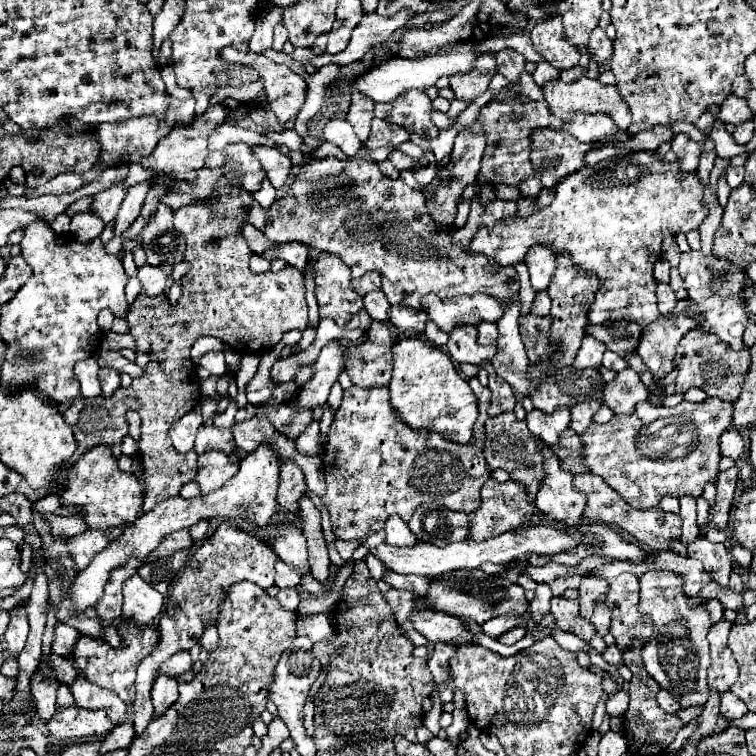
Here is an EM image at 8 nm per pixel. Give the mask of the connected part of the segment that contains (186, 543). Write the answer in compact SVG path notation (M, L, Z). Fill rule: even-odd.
M181 529L173 535L165 535L165 539L157 547L157 551L159 551L161 557L171 557L173 553L177 553L181 549L189 549L189 547L193 547L193 539L189 537L187 529Z

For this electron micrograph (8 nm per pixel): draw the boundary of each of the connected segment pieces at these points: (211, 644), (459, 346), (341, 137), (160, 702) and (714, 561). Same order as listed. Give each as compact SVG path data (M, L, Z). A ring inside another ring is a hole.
M209 625L205 631L203 631L203 635L201 635L201 645L207 649L207 651L213 651L215 649L215 645L217 645L217 625Z
M457 323L457 327L449 333L447 351L451 359L457 363L475 363L479 365L485 359L491 359L495 355L495 345L481 347L477 343L477 329L467 323Z
M333 119L325 125L325 141L335 143L345 155L355 155L361 147L361 141L357 139L353 127L345 119Z
M159 675L151 689L151 701L153 701L153 717L163 715L175 701L177 701L177 681L167 675Z
M705 537L697 539L695 543L687 545L687 553L693 559L699 559L703 563L703 569L711 573L711 579L719 583L721 587L727 587L729 575L733 569L733 559L727 555L727 549L723 543L711 543Z

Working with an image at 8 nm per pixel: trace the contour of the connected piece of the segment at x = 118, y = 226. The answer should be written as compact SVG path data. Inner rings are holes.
M137 183L129 187L121 203L121 211L117 213L117 219L115 219L115 235L121 235L123 231L127 231L133 219L137 219L137 215L141 213L143 201L147 197L147 191L149 191L149 183Z

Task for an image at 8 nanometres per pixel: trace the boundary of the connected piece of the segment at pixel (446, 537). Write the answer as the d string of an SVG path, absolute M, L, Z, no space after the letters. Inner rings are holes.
M425 503L417 507L417 511L413 513L407 525L421 541L441 545L441 547L453 541L469 539L467 515L461 511L451 511L435 503Z

